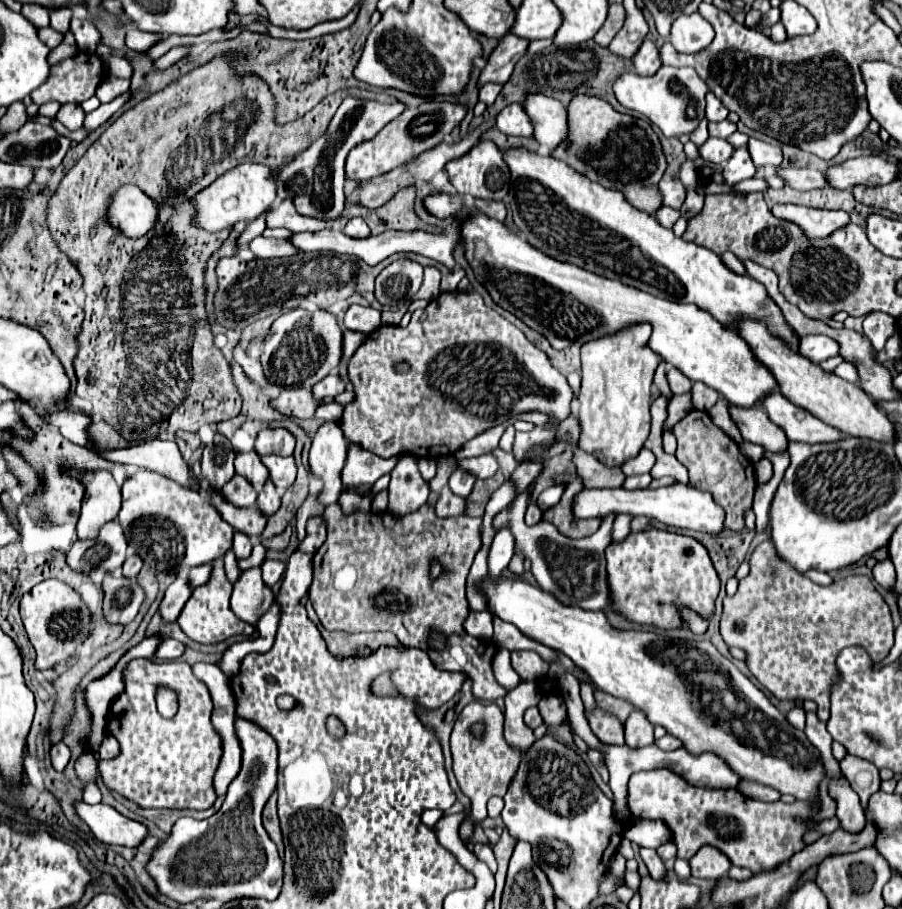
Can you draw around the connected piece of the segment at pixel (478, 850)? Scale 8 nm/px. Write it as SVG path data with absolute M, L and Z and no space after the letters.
M475 843L475 847L473 847L473 855L475 855L479 861L487 863L487 867L491 869L491 873L495 873L495 871L497 871L497 863L495 863L495 857L493 857L493 851L491 851L491 847L489 847L489 845Z

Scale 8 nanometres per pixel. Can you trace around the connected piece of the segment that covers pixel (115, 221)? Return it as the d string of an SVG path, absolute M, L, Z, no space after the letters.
M121 185L107 205L105 221L119 229L127 239L139 239L147 235L157 221L161 203L143 195L143 191L135 185Z

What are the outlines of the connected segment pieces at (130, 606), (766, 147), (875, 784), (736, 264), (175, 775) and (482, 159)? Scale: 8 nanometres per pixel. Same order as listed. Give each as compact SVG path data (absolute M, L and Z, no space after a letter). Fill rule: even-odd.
M107 577L103 583L103 617L111 625L127 625L143 603L141 587L125 577Z
M749 139L749 153L757 167L761 167L761 165L779 167L783 163L781 147L775 147L775 145L759 141L759 139Z
M845 755L841 759L841 771L853 791L859 795L861 805L867 807L869 795L879 791L879 769L873 763L867 763L863 759L855 759L853 755Z
M723 253L721 259L723 259L723 263L725 263L731 271L735 271L735 273L739 273L739 275L745 275L745 265L743 265L733 253Z
M133 659L123 671L123 683L125 683L125 689L119 693L117 697L119 701L113 701L115 705L121 703L119 713L113 707L111 711L115 717L113 717L113 723L109 721L107 725L107 733L119 741L119 757L99 761L99 777L105 783L105 787L141 807L209 809L217 799L217 793L213 789L213 773L221 757L221 739L213 731L209 721L211 717L209 689L199 679L193 677L191 665L181 661L175 661L173 665L167 665L167 663L155 665L155 661L151 659ZM161 687L177 693L179 711L171 719L161 717L155 707L155 693Z
M479 141L467 155L447 163L445 171L449 173L449 181L457 189L459 195L473 195L473 197L481 197L481 199L501 201L509 193L511 173L503 159L503 151L493 141Z

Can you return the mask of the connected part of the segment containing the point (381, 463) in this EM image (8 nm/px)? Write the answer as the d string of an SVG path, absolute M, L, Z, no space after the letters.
M351 443L347 449L347 461L345 461L345 467L341 473L343 491L373 485L381 475L387 475L389 471L393 471L395 463L399 463L399 455L395 455L391 459L383 459L383 457Z

